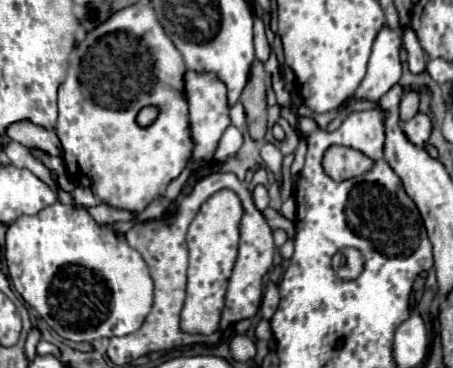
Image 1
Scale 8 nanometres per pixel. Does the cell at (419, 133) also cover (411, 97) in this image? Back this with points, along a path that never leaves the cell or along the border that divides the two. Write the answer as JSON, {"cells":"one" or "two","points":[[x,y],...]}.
{"cells":"two","points":[[401,125],[403,123],[406,123],[407,121],[410,121],[420,110]]}

